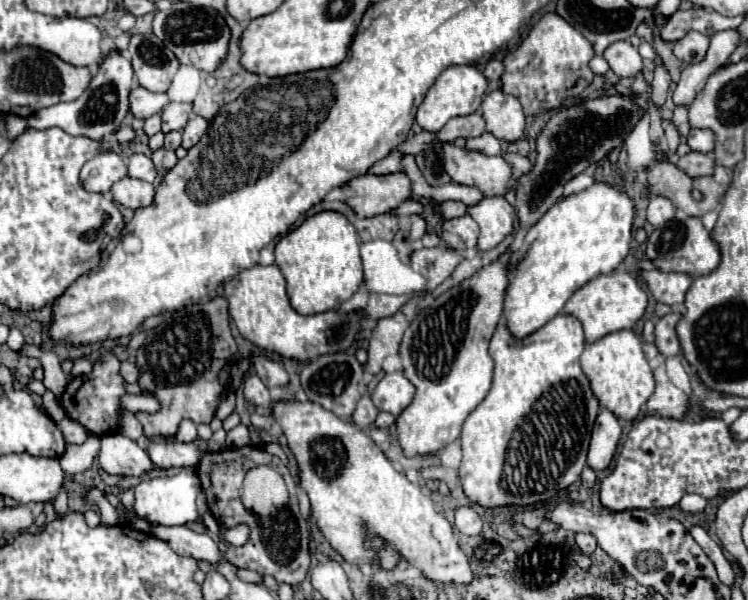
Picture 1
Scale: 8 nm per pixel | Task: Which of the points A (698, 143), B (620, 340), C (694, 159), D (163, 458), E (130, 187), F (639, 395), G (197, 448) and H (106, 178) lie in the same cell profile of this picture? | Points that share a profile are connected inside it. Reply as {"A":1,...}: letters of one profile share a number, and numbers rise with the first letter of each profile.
{"A":1,"B":2,"C":3,"D":4,"E":5,"F":2,"G":4,"H":6}

